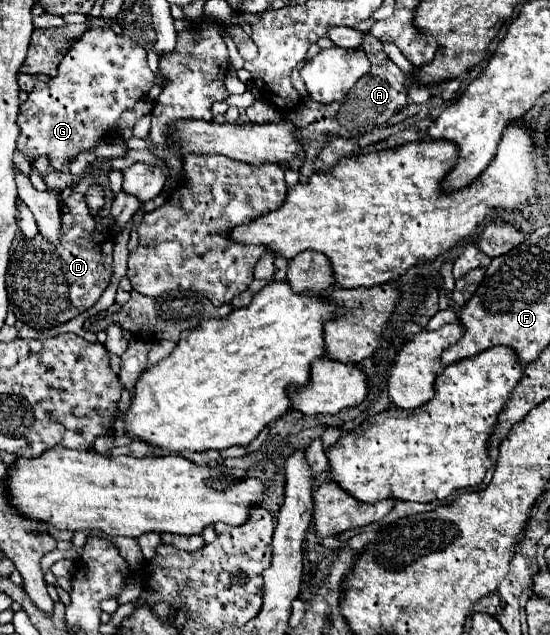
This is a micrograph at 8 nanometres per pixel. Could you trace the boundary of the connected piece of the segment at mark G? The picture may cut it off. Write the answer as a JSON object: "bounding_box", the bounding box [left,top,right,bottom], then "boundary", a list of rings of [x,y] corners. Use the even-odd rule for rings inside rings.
{"bounding_box":[18,28,156,168],"boundary":[[[90,28],[62,58],[58,76],[42,86],[38,82],[28,94],[28,100],[20,104],[18,150],[30,162],[46,154],[52,168],[64,166],[66,160],[78,156],[78,152],[96,148],[120,114],[142,100],[154,84],[156,74],[148,68],[142,46],[126,34]]]}

